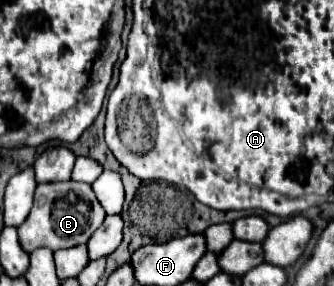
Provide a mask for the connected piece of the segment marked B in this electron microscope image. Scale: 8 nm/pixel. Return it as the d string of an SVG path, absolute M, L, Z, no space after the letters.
M78 181L42 183L36 187L34 207L32 207L30 215L18 227L20 247L26 253L32 253L34 249L40 249L40 247L58 251L58 249L70 249L76 245L84 245L90 239L90 235L102 225L104 217L106 217L106 213L100 207L90 185L78 183Z

